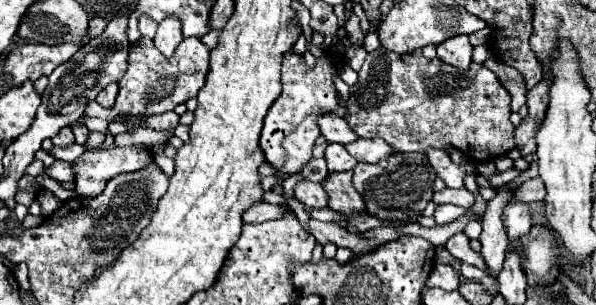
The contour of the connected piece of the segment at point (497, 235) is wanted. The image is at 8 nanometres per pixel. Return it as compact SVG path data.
M505 187L499 189L497 197L489 201L487 211L483 215L483 231L479 235L479 241L483 245L481 255L487 263L487 267L493 271L493 275L497 275L497 271L501 269L501 263L505 259L507 235L505 235L505 229L501 223L501 211L509 199L511 199L511 191L507 191Z

